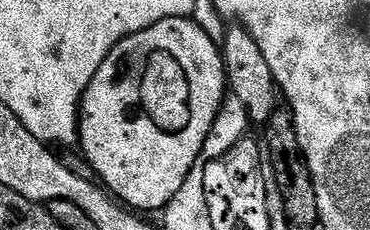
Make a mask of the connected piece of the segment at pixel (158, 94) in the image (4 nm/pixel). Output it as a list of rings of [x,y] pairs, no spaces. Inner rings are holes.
[[[185,16],[165,18],[137,34],[126,36],[107,55],[105,62],[101,62],[101,70],[97,70],[93,82],[89,82],[87,93],[83,96],[79,131],[77,133],[78,143],[80,145],[83,143],[82,155],[94,170],[96,177],[101,181],[102,187],[106,188],[116,200],[140,214],[151,214],[147,212],[155,211],[158,213],[160,210],[166,209],[168,202],[175,199],[177,190],[181,190],[181,186],[185,186],[185,178],[189,178],[189,170],[197,162],[197,158],[205,146],[205,138],[209,138],[209,134],[213,130],[213,122],[217,118],[217,114],[221,110],[223,101],[229,92],[227,71],[223,65],[223,54],[216,37],[214,40],[201,25],[194,24],[193,21],[194,19]]]

